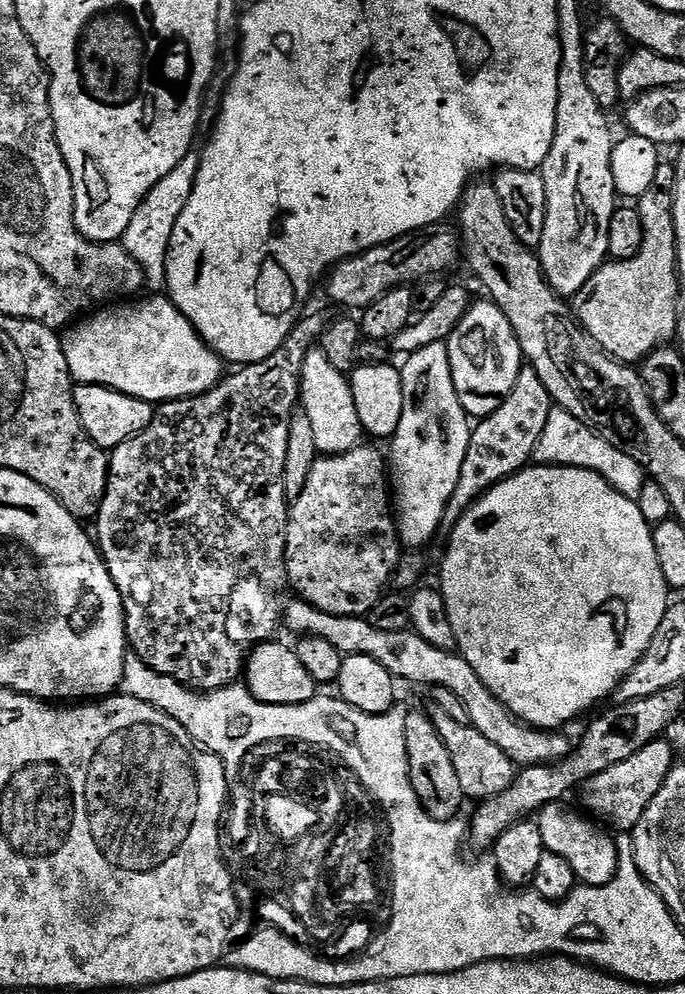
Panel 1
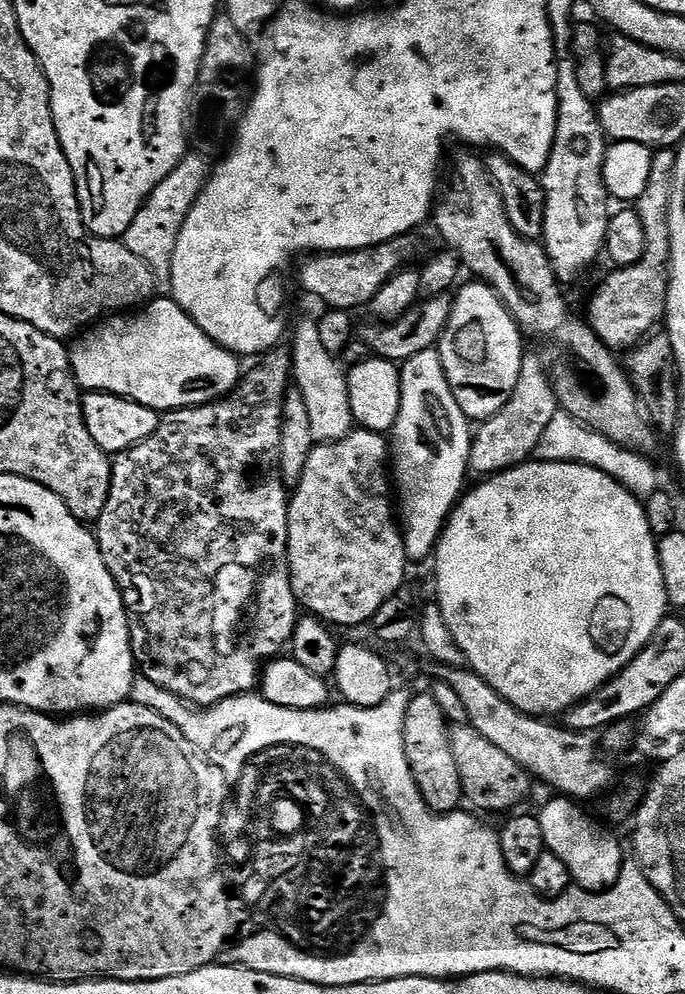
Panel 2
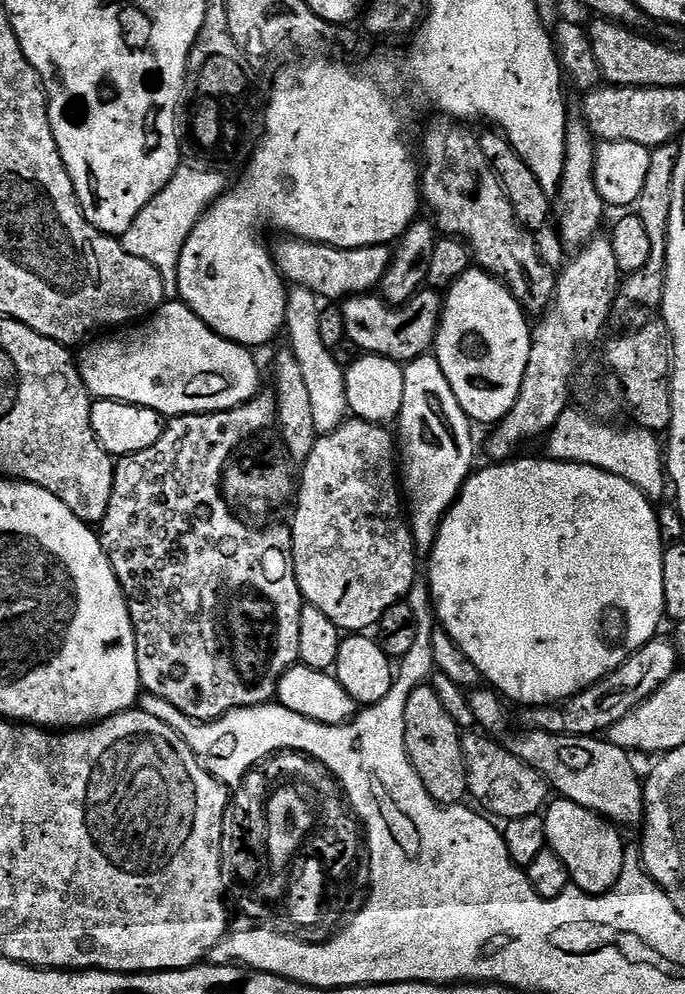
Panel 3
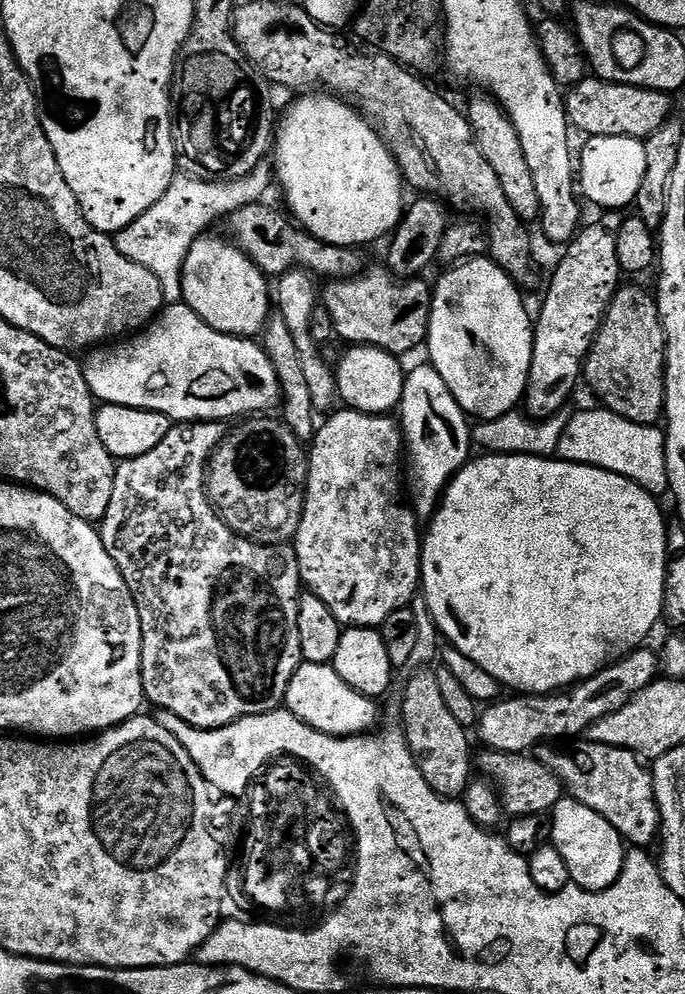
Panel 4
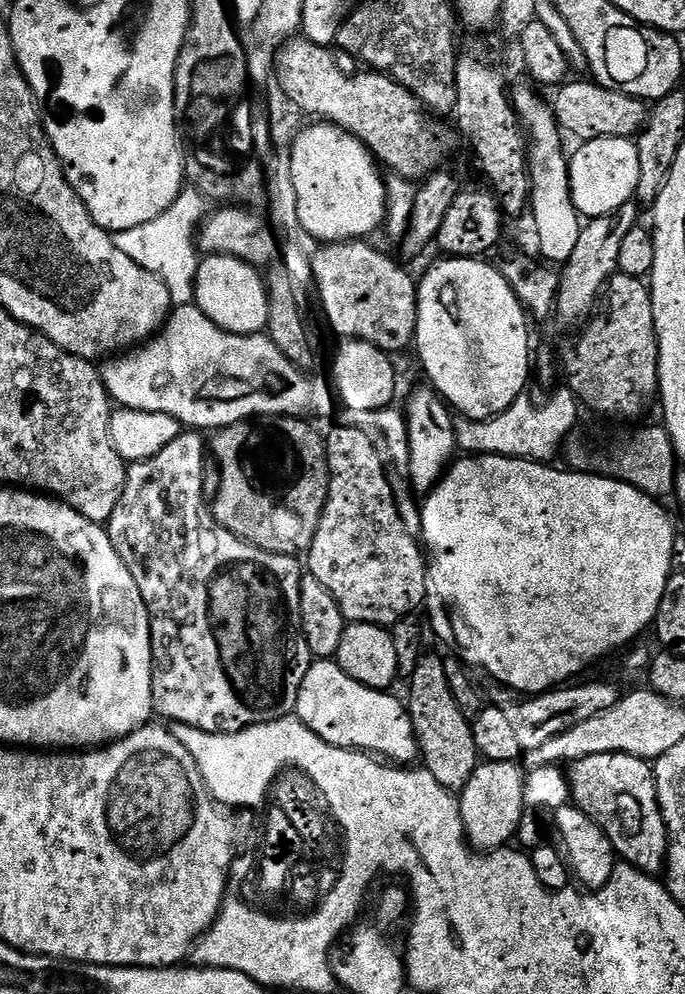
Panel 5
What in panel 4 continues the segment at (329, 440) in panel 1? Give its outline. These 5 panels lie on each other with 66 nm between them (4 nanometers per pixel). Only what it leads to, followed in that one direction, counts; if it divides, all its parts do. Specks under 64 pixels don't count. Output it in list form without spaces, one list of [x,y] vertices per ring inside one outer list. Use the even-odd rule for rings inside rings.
[[[293,270],[287,272],[285,276],[279,277],[277,286],[274,288],[274,300],[278,305],[278,314],[286,320],[294,338],[294,343],[301,356],[303,373],[306,376],[306,385],[310,386],[310,395],[313,399],[313,406],[317,413],[327,413],[333,407],[332,403],[337,403],[338,393],[336,390],[336,374],[333,365],[328,365],[320,357],[320,352],[316,349],[316,340],[312,337],[312,311],[318,308],[318,288],[317,281],[309,273],[303,270]]]

